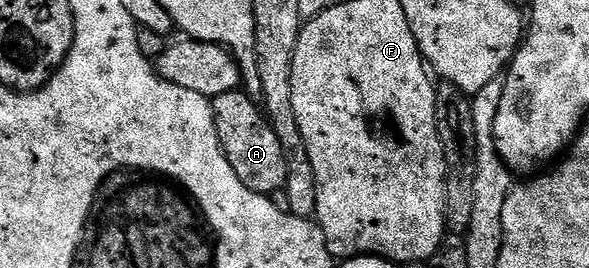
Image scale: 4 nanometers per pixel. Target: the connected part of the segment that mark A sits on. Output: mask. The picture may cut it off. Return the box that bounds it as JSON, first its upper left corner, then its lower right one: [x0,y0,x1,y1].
[211,91,287,195]

